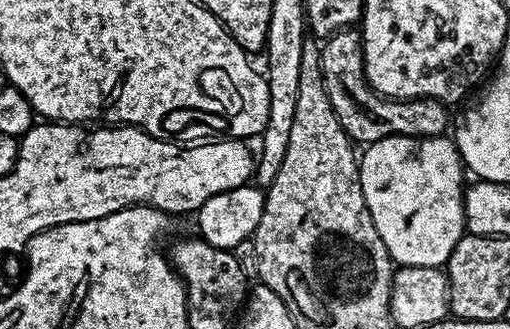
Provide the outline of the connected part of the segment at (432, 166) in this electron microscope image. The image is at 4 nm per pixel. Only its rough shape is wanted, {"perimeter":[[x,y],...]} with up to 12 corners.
{"perimeter":[[455,142],[367,144],[362,193],[393,264],[443,268],[466,234]]}

